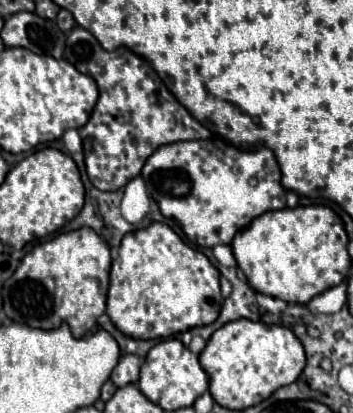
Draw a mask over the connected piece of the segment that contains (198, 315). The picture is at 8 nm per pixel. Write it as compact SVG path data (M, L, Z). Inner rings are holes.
M151 223L123 237L119 257L111 267L107 295L107 315L123 335L133 339L167 339L213 323L221 307L219 271L201 251L185 245L169 225Z

